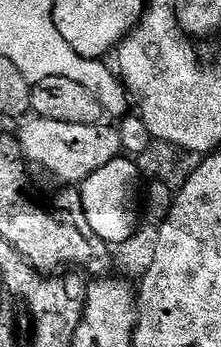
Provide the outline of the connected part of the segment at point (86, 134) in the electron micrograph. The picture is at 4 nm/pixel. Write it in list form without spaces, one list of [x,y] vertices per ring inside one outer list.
[[[39,117],[29,118],[28,121],[18,132],[24,158],[33,168],[41,167],[46,174],[53,175],[60,185],[84,184],[102,166],[121,158],[124,151],[119,130],[115,126],[107,127],[104,121],[94,125],[70,125],[66,121],[50,121]]]

